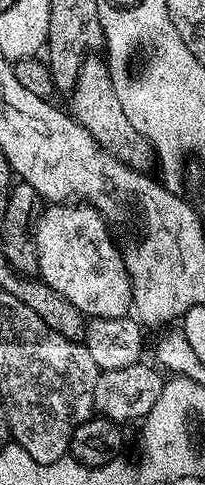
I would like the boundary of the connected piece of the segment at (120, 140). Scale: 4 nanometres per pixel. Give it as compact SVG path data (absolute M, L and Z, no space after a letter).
M89 56L85 58L82 68L78 72L78 80L74 88L70 91L72 98L72 107L70 113L90 136L94 136L97 144L106 152L110 152L120 162L125 162L130 168L151 171L154 166L154 155L152 146L146 141L140 132L126 120L126 112L122 112L122 100L112 87L112 71L108 68L108 63L103 57Z

